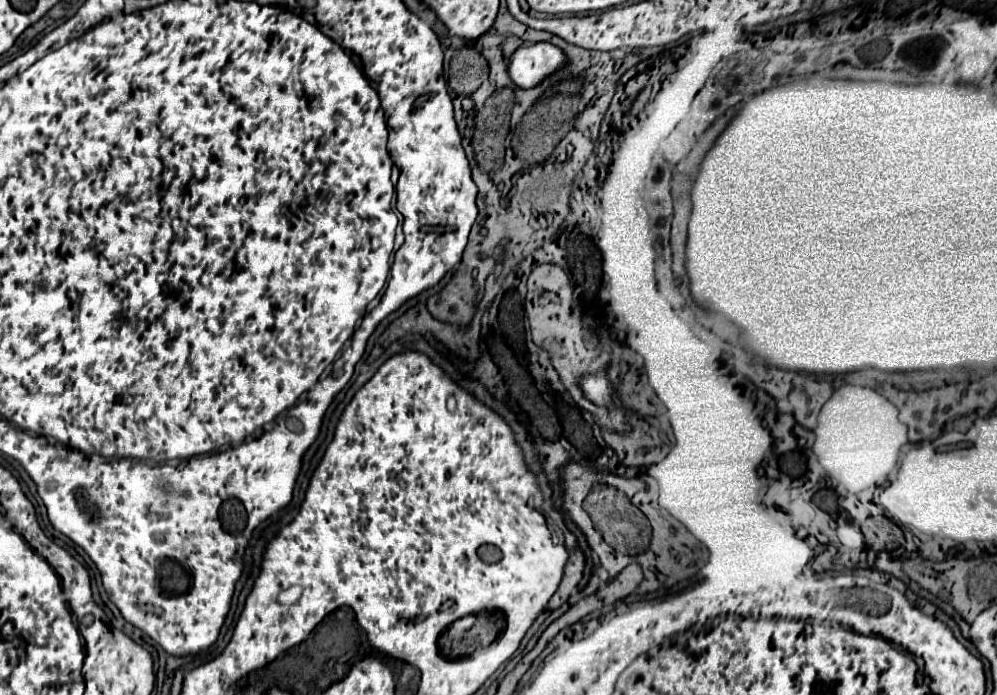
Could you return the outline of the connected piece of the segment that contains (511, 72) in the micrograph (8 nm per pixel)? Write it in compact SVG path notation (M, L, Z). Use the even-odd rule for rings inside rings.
M534 42L512 52L508 62L508 76L518 88L530 90L562 70L566 64L566 54L558 46L550 42Z

